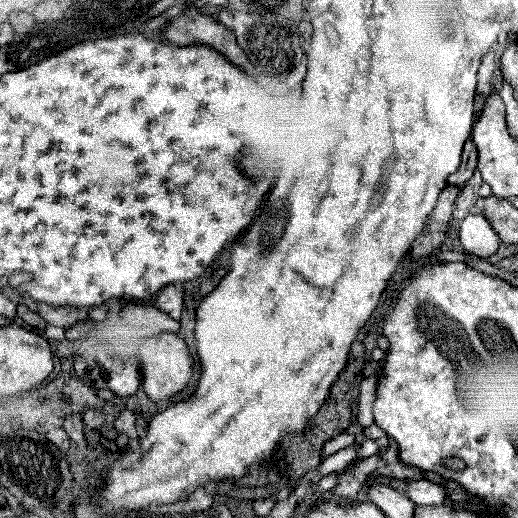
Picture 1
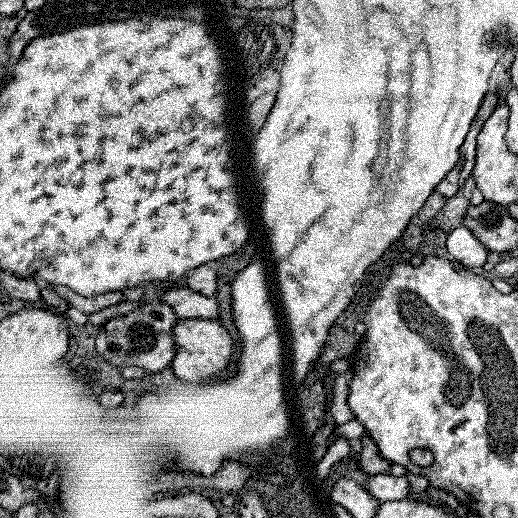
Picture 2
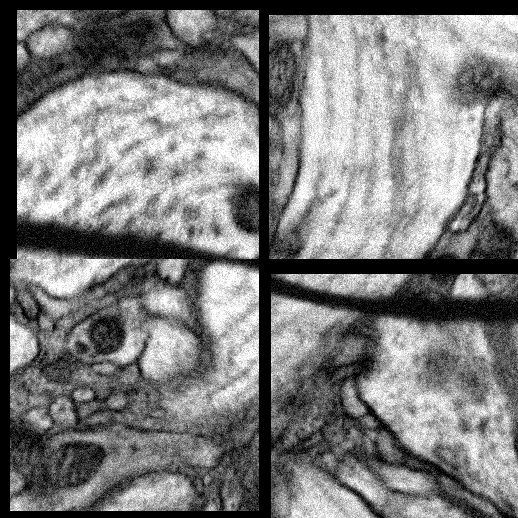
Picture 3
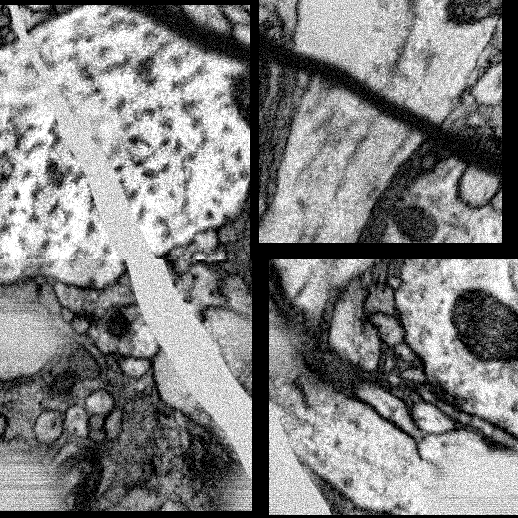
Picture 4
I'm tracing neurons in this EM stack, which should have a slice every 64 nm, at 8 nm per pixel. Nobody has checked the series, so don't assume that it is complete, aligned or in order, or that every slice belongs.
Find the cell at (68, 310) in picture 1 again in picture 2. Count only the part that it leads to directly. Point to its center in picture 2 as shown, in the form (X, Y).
(91, 305)

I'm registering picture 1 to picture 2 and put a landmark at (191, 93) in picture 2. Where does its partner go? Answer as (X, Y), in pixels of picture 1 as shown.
(143, 109)

